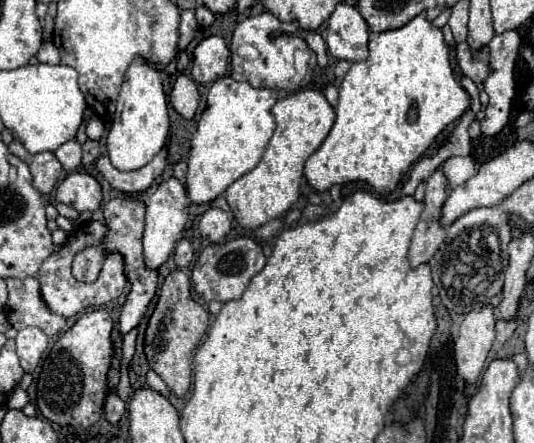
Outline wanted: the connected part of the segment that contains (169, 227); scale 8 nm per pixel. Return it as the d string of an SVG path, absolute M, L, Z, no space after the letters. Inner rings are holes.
M169 178L157 186L153 196L149 198L147 204L147 214L145 214L145 232L143 232L143 254L145 254L145 266L149 270L157 270L167 258L171 256L177 240L185 232L185 224L189 218L187 210L187 194L185 188L177 178Z

